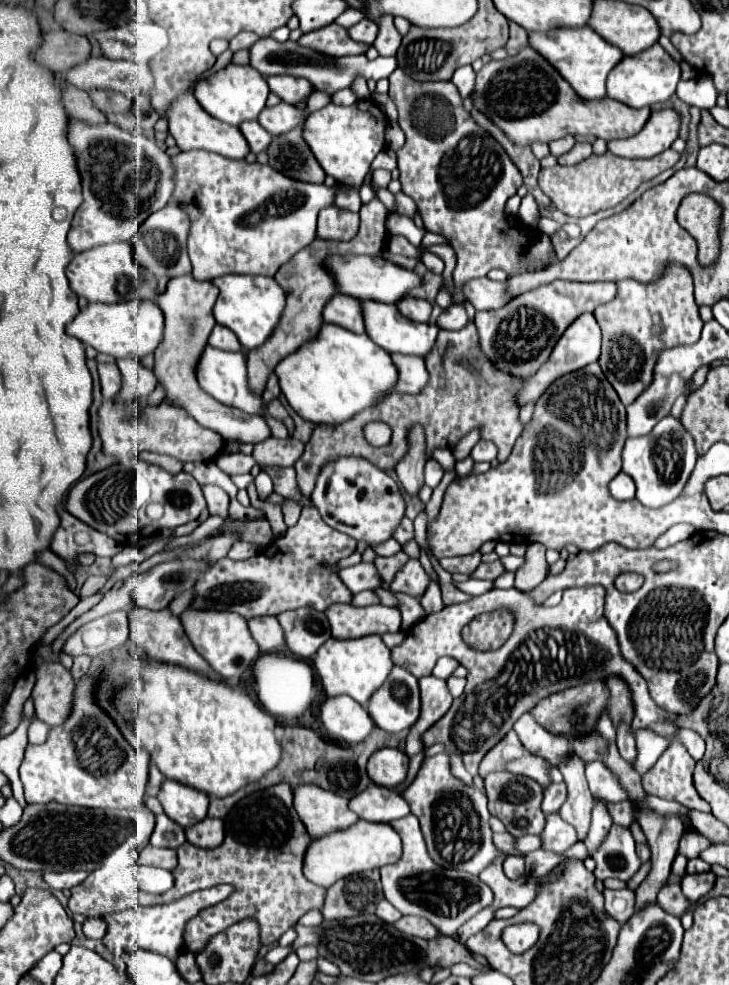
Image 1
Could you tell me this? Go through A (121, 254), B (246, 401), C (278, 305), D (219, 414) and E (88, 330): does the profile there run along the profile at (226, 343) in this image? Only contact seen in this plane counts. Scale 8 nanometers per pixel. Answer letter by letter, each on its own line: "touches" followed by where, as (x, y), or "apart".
A: apart
B: touches (223, 349)
C: touches (233, 333)
D: touches (210, 333)
E: apart

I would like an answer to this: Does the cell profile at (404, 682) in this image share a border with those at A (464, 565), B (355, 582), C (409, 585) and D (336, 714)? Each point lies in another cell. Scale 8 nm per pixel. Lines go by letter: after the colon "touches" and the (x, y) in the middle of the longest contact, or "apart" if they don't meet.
A: apart
B: apart
C: apart
D: touches (371, 717)

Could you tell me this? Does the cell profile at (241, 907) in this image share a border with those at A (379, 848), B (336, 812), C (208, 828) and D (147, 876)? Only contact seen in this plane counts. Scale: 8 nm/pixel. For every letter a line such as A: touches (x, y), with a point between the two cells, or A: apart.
A: touches (303, 872)
B: touches (299, 816)
C: touches (214, 847)
D: touches (173, 882)

